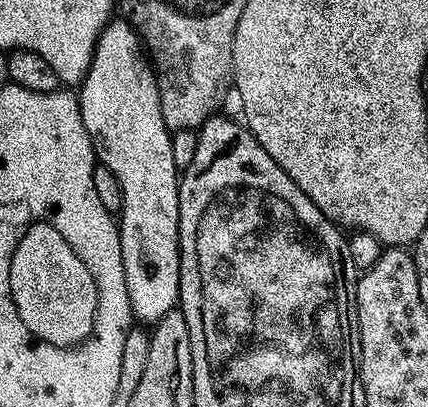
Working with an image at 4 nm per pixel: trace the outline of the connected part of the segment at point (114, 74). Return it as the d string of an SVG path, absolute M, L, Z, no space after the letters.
M112 19L103 26L98 43L95 44L95 54L91 60L91 66L86 77L83 78L77 89L79 106L81 107L81 119L85 123L85 131L89 131L91 142L95 148L95 156L98 164L109 167L113 175L117 175L117 183L121 183L123 192L123 211L118 218L119 238L121 239L121 263L125 271L125 287L129 291L129 303L131 304L131 316L136 322L154 323L160 321L166 313L178 306L179 303L179 178L180 170L173 163L173 147L171 146L172 130L168 129L165 119L161 115L161 103L159 102L159 88L155 82L155 70L143 48L138 33L126 19Z

